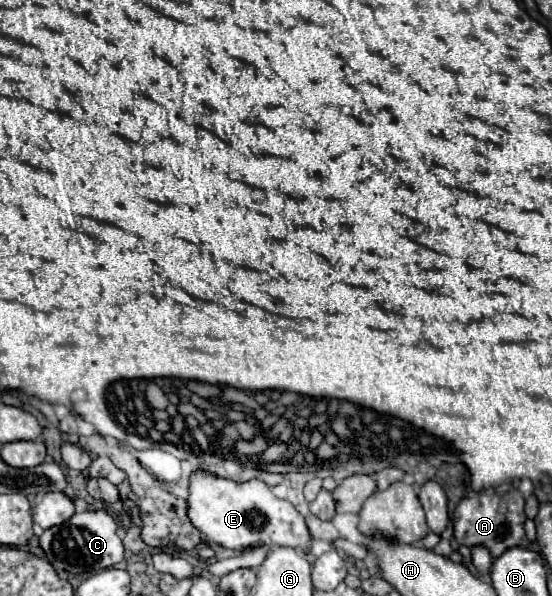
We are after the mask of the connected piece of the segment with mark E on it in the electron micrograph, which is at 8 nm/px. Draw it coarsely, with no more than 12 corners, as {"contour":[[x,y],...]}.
{"contour":[[191,475],[189,519],[225,549],[311,551],[303,515],[259,479]]}

